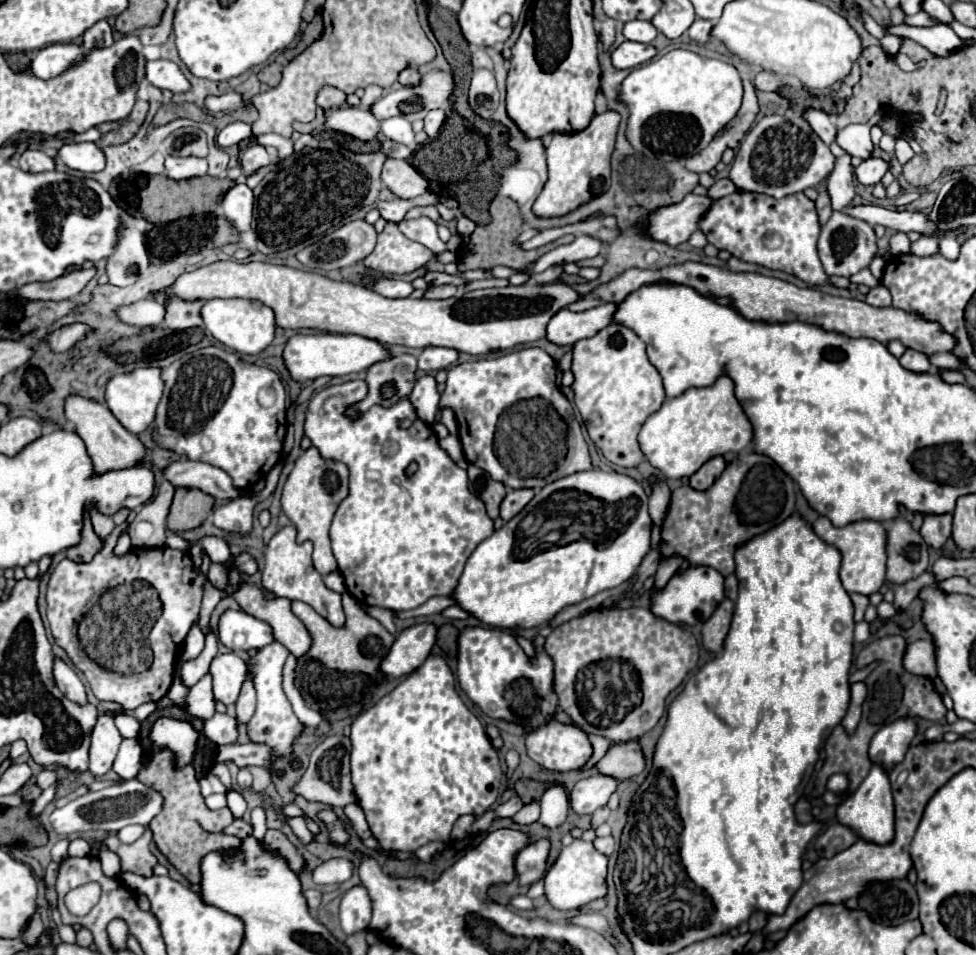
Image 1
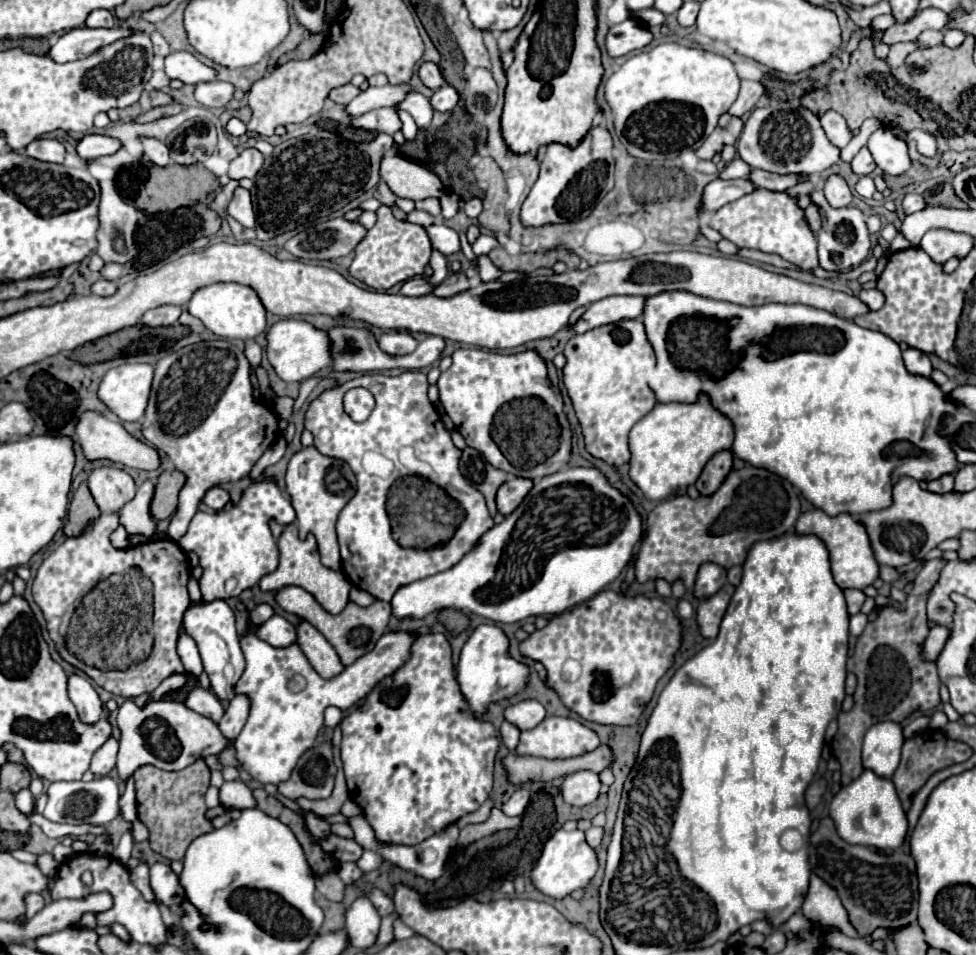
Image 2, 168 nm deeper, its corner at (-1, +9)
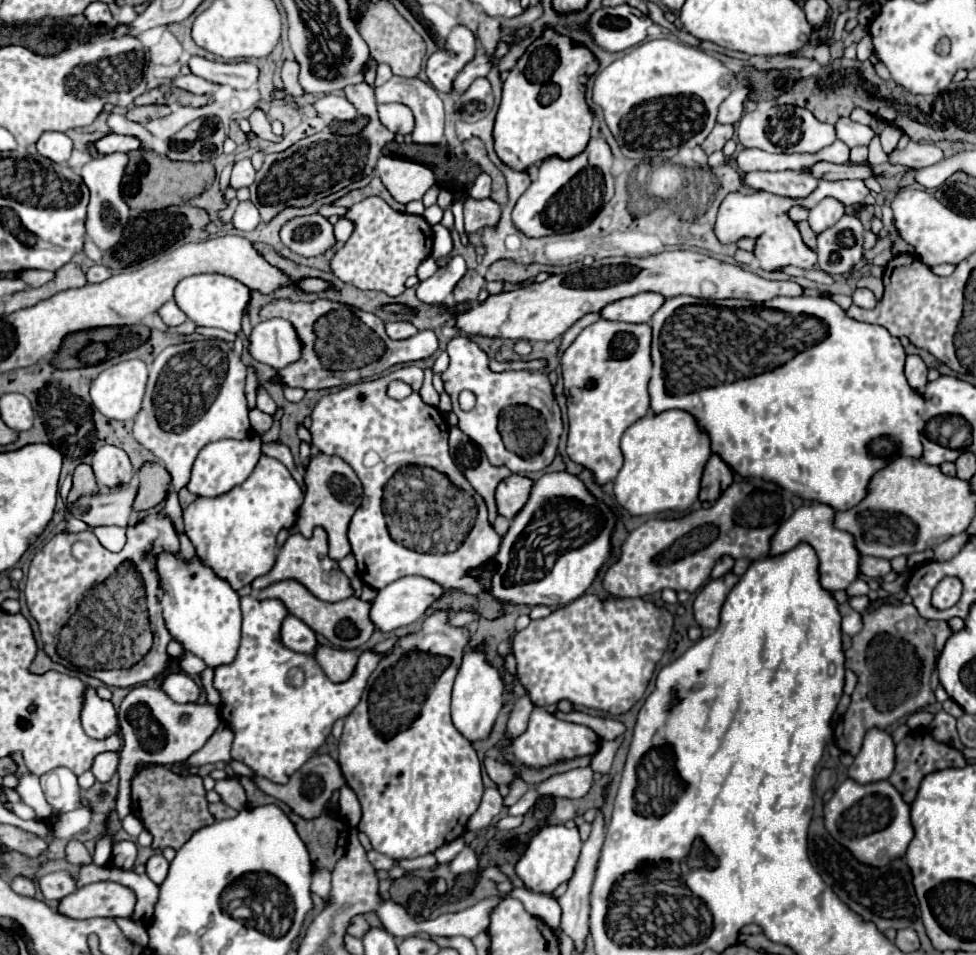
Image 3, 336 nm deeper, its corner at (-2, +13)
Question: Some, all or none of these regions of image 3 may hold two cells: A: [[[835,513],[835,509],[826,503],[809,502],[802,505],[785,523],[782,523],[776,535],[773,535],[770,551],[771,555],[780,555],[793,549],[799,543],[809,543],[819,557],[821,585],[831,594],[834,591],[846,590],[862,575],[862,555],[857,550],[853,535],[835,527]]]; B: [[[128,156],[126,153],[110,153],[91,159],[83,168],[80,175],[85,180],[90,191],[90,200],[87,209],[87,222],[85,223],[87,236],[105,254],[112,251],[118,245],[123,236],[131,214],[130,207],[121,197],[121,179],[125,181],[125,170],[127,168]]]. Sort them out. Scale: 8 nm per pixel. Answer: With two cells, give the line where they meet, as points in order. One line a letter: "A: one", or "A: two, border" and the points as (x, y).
A: one
B: one

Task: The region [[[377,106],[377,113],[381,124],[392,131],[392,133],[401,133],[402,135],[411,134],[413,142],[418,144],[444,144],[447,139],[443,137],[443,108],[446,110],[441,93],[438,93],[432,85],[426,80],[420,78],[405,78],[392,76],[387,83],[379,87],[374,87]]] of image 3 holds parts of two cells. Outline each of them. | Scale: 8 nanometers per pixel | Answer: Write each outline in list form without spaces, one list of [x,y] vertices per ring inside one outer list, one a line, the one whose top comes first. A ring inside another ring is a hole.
[[[392,76],[387,83],[374,88],[378,104],[401,103],[411,109],[414,116],[414,128],[411,132],[413,142],[429,145],[447,143],[448,140],[443,137],[443,108],[446,110],[446,106],[441,93],[427,79]]]
[[[401,103],[379,104],[377,113],[381,124],[392,133],[407,135],[413,132],[414,116],[409,107]]]

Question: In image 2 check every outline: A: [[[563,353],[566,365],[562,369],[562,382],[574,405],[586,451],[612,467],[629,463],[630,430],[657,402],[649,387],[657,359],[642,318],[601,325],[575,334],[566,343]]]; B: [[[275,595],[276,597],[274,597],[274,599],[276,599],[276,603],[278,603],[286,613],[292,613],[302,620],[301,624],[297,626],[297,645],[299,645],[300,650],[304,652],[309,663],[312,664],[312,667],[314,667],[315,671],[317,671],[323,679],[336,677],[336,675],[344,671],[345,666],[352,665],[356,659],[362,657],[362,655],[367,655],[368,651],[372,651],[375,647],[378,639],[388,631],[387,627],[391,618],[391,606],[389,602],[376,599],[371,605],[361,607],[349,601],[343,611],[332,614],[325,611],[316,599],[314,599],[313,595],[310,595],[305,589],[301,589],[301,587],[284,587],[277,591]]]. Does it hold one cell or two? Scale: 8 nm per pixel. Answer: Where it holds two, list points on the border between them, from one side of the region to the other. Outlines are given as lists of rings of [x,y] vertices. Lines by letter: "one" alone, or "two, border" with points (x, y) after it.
A: one
B: two, border (302, 620), (307, 620), (327, 640), (345, 665)

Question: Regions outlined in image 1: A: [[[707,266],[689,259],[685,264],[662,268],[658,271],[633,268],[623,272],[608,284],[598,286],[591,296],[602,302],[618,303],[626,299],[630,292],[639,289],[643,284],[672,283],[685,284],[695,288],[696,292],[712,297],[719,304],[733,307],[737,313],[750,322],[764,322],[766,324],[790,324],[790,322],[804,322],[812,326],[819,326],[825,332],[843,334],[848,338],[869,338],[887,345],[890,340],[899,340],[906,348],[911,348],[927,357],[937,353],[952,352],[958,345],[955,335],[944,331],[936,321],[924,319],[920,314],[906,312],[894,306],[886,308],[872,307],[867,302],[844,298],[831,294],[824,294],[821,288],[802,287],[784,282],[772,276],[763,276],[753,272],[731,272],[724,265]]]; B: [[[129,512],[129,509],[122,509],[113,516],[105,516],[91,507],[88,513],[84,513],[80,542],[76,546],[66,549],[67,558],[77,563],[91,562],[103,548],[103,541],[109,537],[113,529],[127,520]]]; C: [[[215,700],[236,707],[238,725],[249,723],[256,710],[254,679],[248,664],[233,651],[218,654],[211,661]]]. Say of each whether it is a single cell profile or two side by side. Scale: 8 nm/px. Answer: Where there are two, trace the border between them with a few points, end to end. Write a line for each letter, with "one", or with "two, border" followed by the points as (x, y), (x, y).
A: one
B: two, border (88, 512), (92, 529), (102, 541)
C: two, border (247, 668), (241, 686), (234, 704)

